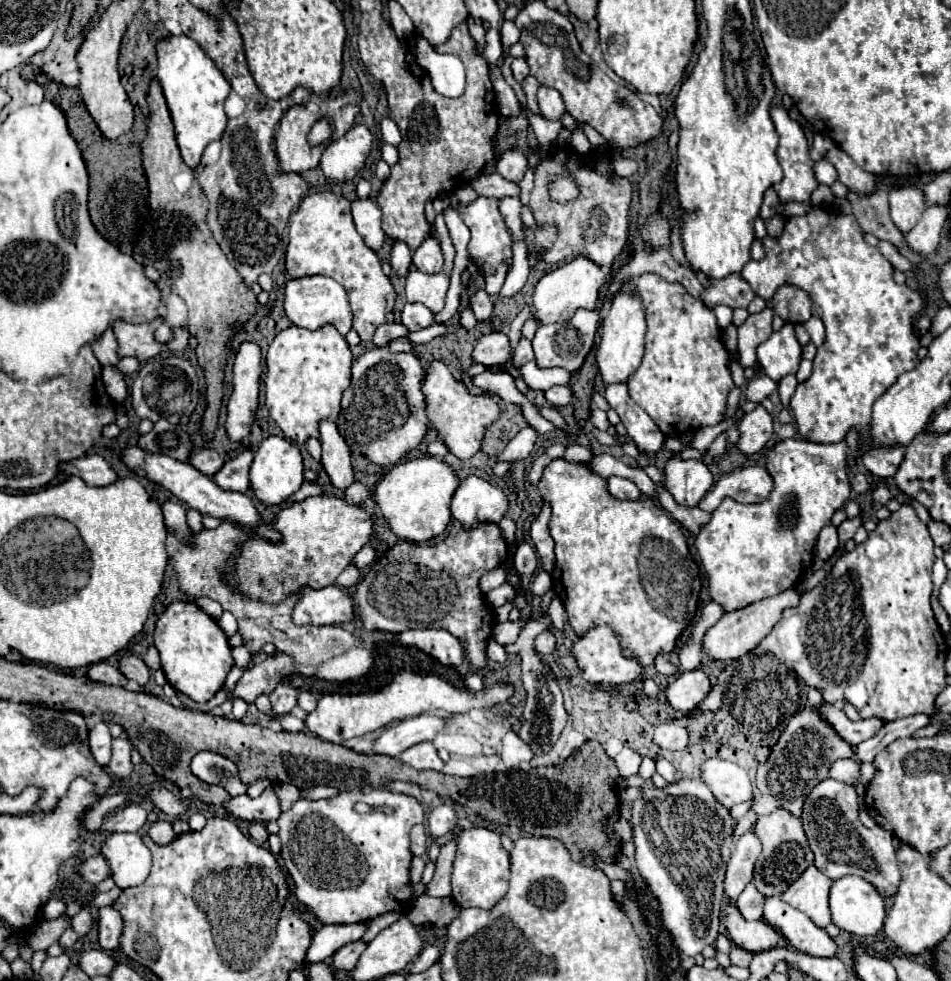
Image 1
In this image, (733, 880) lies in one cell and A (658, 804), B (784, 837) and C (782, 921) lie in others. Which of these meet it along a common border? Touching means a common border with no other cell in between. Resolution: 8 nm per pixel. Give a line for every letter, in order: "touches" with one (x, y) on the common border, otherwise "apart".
A: touches (726, 865)
B: touches (759, 855)
C: apart

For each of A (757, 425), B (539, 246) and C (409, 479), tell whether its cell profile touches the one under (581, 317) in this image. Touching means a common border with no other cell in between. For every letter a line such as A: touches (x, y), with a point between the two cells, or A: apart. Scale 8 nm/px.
A: apart
B: apart
C: apart

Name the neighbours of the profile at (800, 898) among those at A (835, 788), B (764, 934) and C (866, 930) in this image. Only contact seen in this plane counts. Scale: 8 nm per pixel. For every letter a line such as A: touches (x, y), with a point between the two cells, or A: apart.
A: touches (823, 873)
B: apart
C: touches (828, 902)

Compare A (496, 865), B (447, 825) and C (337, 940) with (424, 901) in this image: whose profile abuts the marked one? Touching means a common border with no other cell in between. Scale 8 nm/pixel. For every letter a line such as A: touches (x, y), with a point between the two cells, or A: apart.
A: touches (456, 902)
B: apart
C: apart

